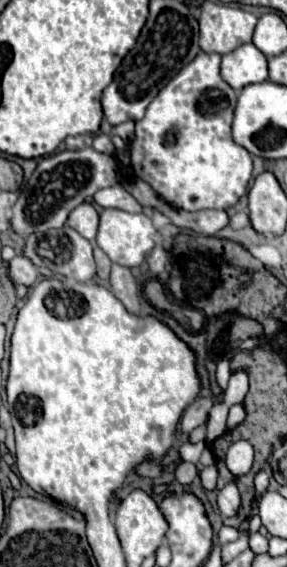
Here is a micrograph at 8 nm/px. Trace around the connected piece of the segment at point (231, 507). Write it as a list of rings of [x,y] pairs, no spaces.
[[[227,484],[223,490],[219,490],[217,506],[219,506],[219,512],[223,516],[235,516],[237,514],[237,510],[241,506],[241,498],[239,498],[239,490],[235,484]]]

